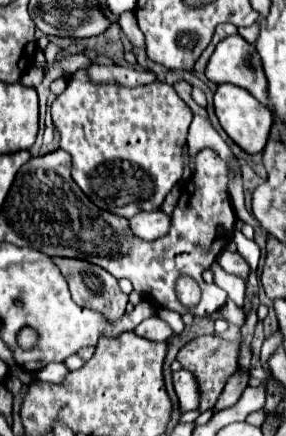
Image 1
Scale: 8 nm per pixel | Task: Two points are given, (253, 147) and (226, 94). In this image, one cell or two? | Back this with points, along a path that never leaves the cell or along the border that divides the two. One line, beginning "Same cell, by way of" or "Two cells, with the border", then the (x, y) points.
Same cell, by way of (240, 122)

